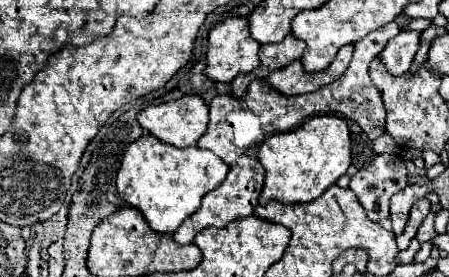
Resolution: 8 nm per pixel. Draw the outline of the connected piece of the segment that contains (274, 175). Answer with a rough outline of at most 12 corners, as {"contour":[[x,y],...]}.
{"contour":[[341,116],[271,134],[259,204],[317,200],[351,164]]}

